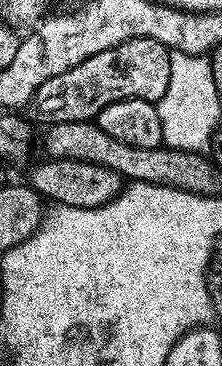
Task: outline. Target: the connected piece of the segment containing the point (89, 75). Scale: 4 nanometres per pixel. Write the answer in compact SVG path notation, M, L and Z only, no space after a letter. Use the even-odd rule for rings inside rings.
M129 39L125 43L117 43L117 47L109 47L109 51L100 51L97 55L91 56L89 59L85 59L85 63L77 63L77 67L69 67L69 71L64 71L61 75L53 75L53 79L49 79L46 83L41 83L41 87L35 92L35 99L33 102L33 109L36 109L37 112L40 113L41 116L44 117L44 122L54 123L57 121L89 121L95 118L98 118L99 113L105 107L109 107L109 103L117 103L121 99L145 99L146 101L154 101L158 103L160 99L165 95L165 91L169 91L169 63L171 62L171 54L172 50L168 49L166 45L162 45L161 43L157 43L157 39Z

